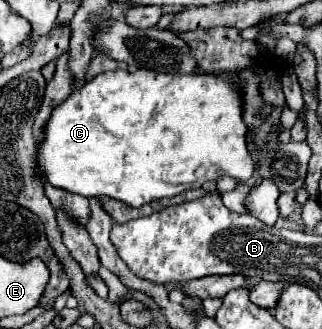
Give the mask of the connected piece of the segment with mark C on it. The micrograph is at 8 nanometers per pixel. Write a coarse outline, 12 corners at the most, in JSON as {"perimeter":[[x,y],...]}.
{"perimeter":[[99,73],[41,181],[131,207],[247,181],[233,77]]}

